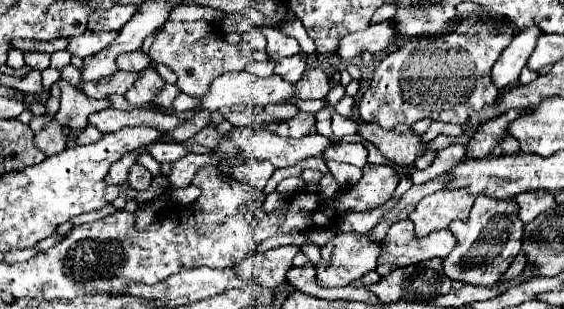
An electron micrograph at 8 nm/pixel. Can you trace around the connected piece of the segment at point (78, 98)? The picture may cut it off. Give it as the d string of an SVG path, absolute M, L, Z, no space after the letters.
M58 78L58 86L60 86L62 94L60 94L60 110L58 110L56 118L62 124L70 126L72 130L84 130L90 114L112 106L112 102L106 100L106 98L96 100L96 98L90 98L90 96L82 94L70 82L66 82L64 78Z

